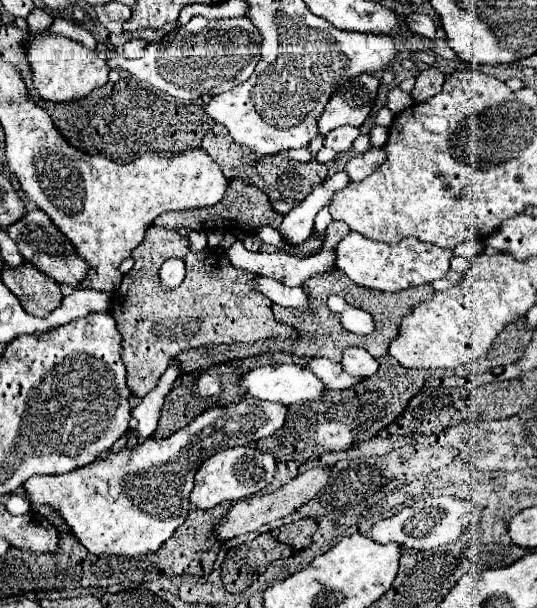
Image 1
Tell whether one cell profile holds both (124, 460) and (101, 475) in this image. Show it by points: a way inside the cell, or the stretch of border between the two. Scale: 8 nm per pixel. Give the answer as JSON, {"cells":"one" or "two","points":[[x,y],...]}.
{"cells":"one","points":[[114,468]]}

